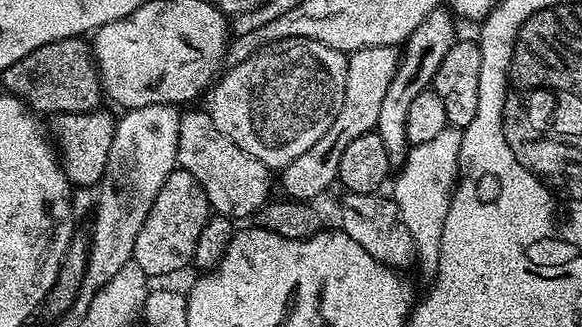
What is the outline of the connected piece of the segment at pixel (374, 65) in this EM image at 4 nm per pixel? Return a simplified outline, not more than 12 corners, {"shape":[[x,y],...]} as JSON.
{"shape":[[397,46],[347,57],[344,104],[328,132],[281,171],[287,199],[318,200],[340,156],[371,133]]}

